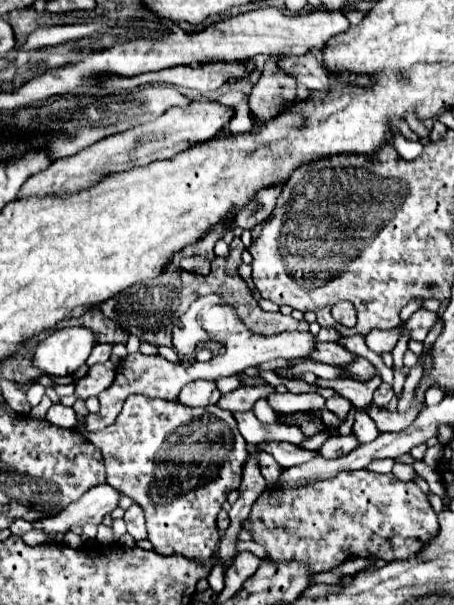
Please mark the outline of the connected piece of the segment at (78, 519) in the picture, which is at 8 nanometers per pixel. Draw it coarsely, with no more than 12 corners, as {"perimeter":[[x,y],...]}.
{"perimeter":[[93,486],[57,516],[33,526],[49,534],[85,522],[101,524],[123,494],[113,486]]}

